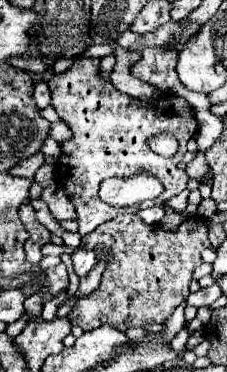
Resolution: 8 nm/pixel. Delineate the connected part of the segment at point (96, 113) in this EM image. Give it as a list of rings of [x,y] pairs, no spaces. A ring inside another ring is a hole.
[[[96,58],[76,60],[66,72],[52,74],[48,86],[52,90],[52,106],[74,132],[72,140],[60,146],[62,156],[58,164],[68,170],[64,176],[64,188],[76,208],[80,236],[86,236],[100,224],[112,220],[112,206],[100,202],[98,198],[98,186],[104,178],[128,178],[140,172],[152,174],[164,186],[164,192],[154,200],[154,204],[166,202],[186,188],[188,174],[182,170],[182,156],[186,152],[186,142],[198,128],[198,122],[184,98],[166,96],[158,102],[142,102],[140,106],[134,106],[130,96],[118,92],[108,80],[100,80]],[[166,132],[174,134],[178,140],[178,152],[172,158],[164,158],[152,152],[148,146],[148,138]]]

